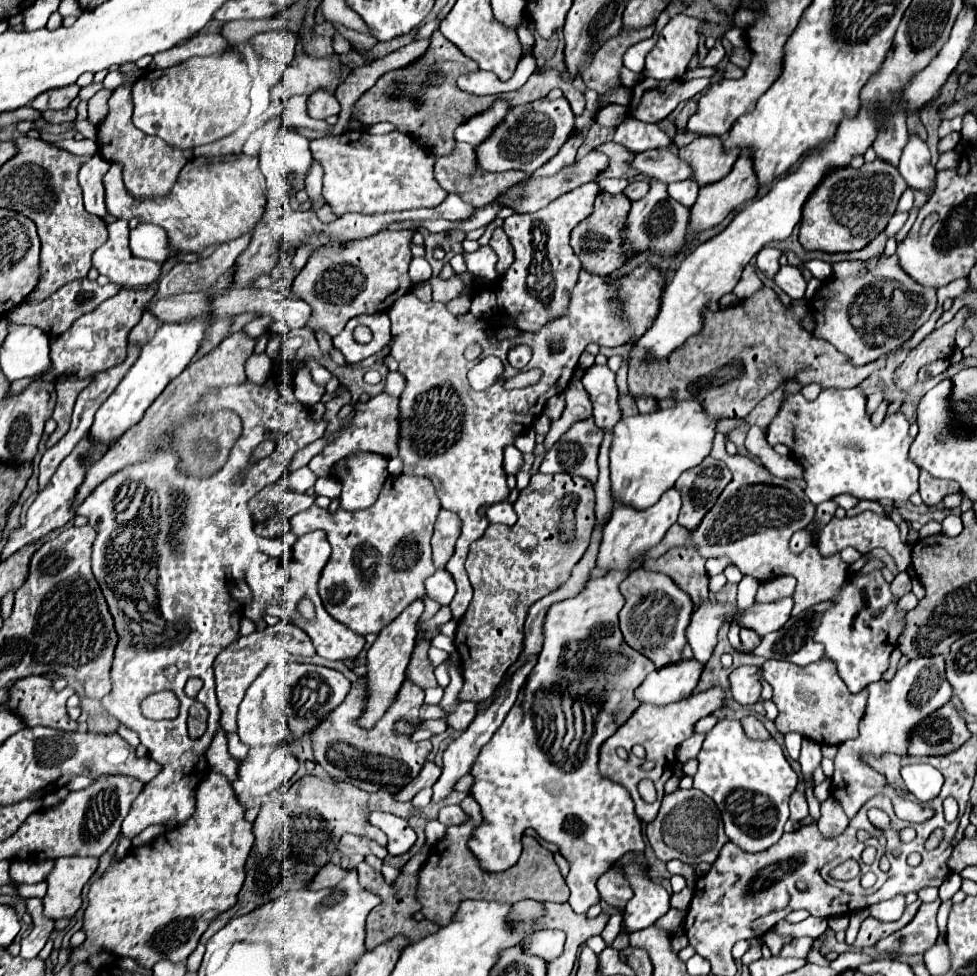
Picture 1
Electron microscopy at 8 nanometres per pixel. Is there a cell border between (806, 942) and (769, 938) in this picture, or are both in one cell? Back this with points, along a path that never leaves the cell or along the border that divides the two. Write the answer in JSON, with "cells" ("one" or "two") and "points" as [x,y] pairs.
{"cells":"two","points":[[780,956],[780,951],[782,951],[782,949],[791,941],[791,938]]}

